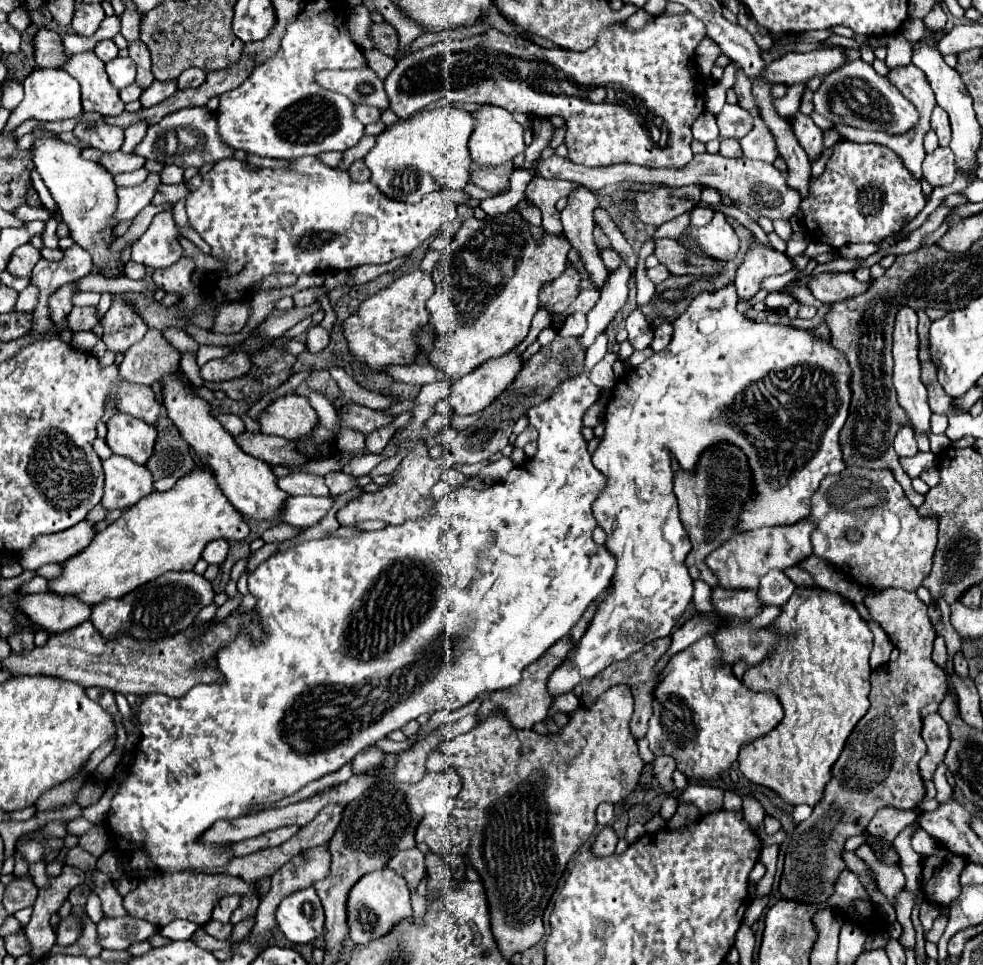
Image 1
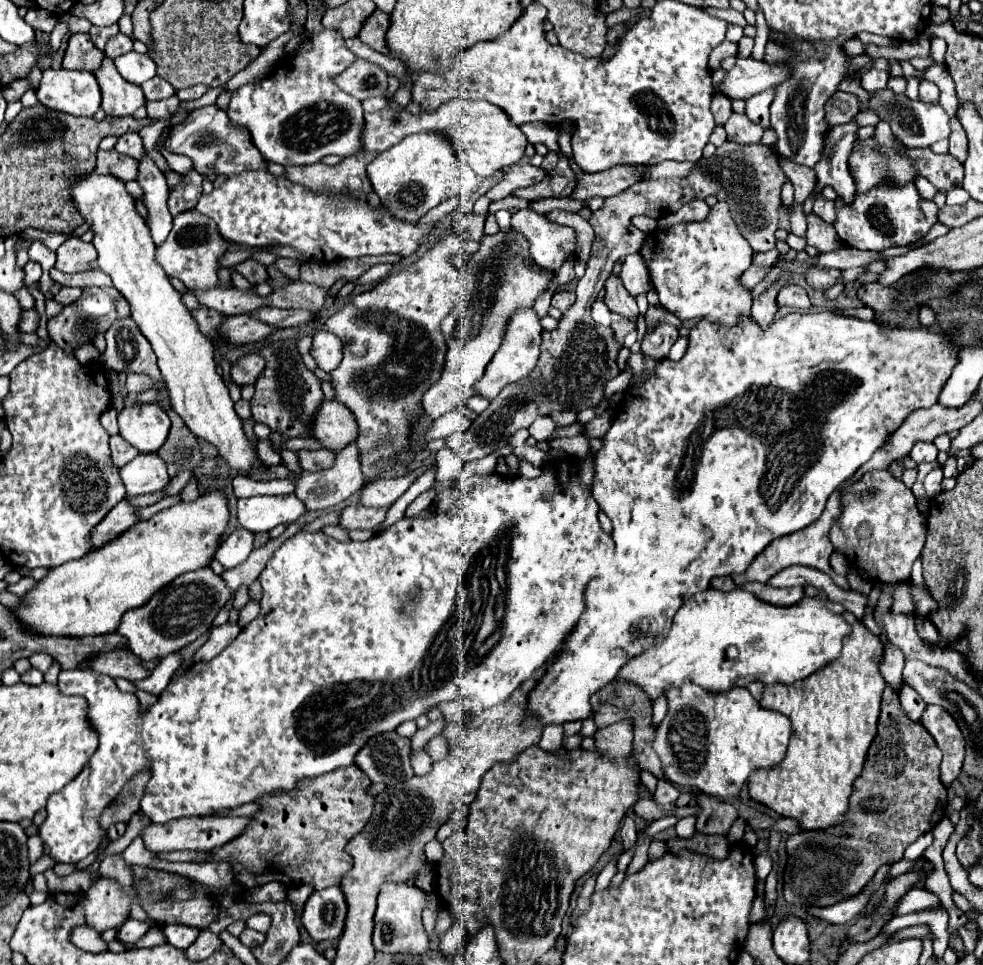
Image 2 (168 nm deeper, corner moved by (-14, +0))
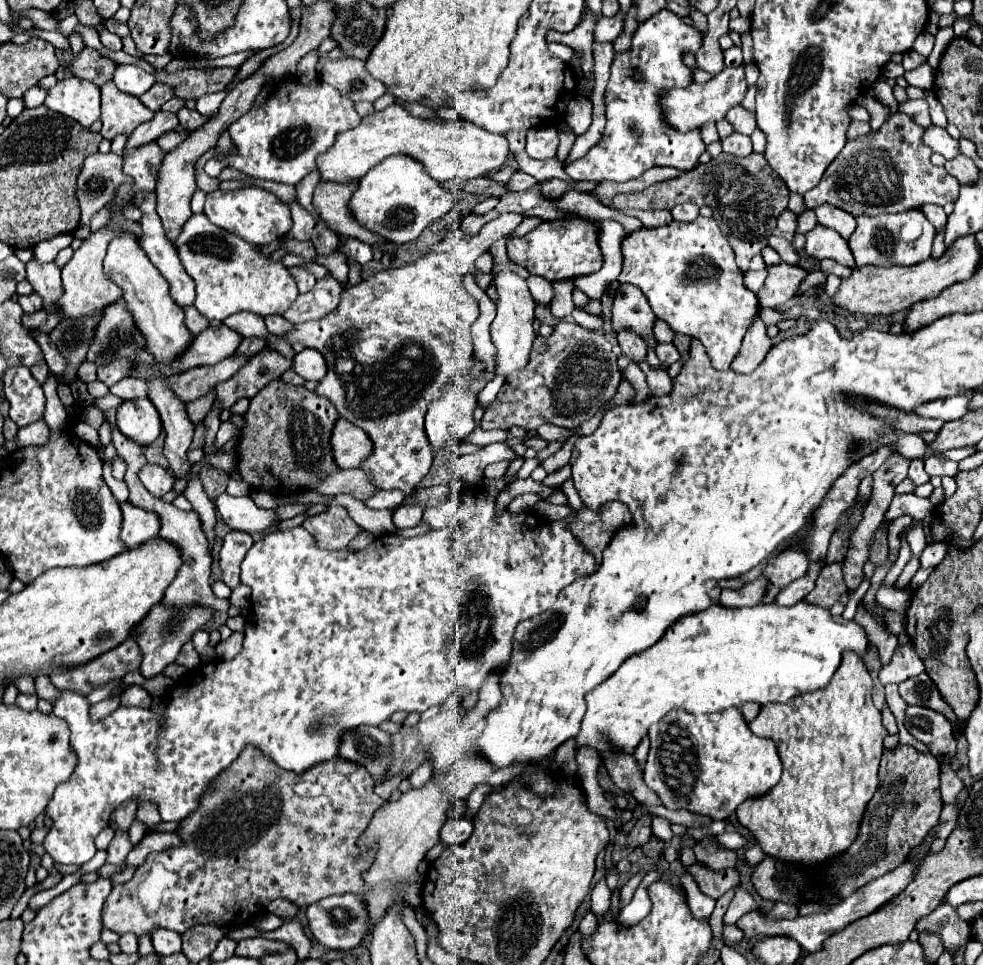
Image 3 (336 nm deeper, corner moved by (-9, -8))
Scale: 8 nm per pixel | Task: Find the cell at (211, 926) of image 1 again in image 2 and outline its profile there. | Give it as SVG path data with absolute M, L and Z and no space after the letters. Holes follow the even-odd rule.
M246 928L238 938L240 938L240 942L242 942L244 946L248 946L248 948L258 946L258 944L264 942L264 934L260 934L260 932L256 932L256 930L250 930L250 928Z

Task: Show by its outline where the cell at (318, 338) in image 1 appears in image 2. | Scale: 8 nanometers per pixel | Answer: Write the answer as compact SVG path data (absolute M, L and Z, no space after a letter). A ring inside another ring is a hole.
M320 330L314 334L314 344L310 354L324 372L332 372L342 360L342 342L332 332Z

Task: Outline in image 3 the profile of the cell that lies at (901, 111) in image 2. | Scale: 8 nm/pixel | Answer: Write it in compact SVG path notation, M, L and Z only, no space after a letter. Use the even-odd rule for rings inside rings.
M931 124L929 128L925 128L923 142L927 142L933 152L945 156L945 160L953 160L959 156L959 142L953 140L941 126Z

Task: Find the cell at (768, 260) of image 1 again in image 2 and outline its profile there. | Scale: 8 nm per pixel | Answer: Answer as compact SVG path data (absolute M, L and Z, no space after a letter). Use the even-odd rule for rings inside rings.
M782 270L780 272L780 278L764 292L764 294L760 294L758 298L754 298L754 302L752 302L752 316L754 316L754 320L758 322L758 324L770 324L772 320L774 320L774 314L776 314L776 302L774 302L774 298L778 296L778 292L784 288L784 286L788 286L788 274Z

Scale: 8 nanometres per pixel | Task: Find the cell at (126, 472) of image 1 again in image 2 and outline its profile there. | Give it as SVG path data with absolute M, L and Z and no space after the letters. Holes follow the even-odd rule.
M138 454L134 460L120 468L120 476L128 496L158 492L170 480L164 468L164 460L150 454Z

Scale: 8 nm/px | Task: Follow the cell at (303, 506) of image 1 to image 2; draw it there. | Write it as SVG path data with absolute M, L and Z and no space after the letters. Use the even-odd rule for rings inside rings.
M294 494L238 500L238 522L250 532L268 532L278 524L292 524L304 514L308 508Z

